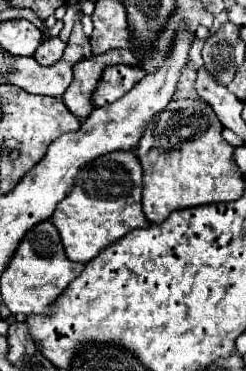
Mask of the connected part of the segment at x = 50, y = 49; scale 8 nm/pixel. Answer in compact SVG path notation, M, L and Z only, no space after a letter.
M49 37L41 43L41 47L37 49L37 53L33 55L35 61L39 61L41 65L53 65L61 59L61 53L65 51L65 43L59 37Z

